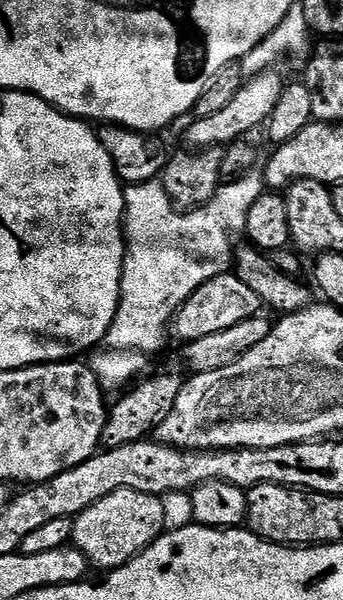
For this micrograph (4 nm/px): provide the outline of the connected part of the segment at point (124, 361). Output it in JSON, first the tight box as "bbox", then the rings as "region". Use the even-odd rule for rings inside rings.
{"bbox":[91,171,267,384],"region":[[[260,171],[247,174],[243,178],[239,178],[230,184],[222,183],[217,189],[214,196],[208,200],[201,208],[195,208],[189,211],[178,210],[173,207],[173,199],[165,192],[165,185],[157,180],[148,180],[142,184],[131,184],[125,188],[125,269],[121,275],[121,301],[117,307],[115,318],[111,322],[108,334],[101,341],[99,347],[92,353],[91,367],[97,374],[97,379],[109,384],[125,384],[132,376],[137,376],[149,364],[149,356],[145,352],[157,352],[165,344],[164,328],[170,327],[171,321],[176,317],[178,310],[185,305],[185,300],[191,298],[191,294],[195,294],[195,290],[199,290],[199,286],[203,286],[203,282],[207,282],[216,276],[226,275],[230,271],[231,265],[235,260],[235,243],[233,244],[233,236],[241,236],[247,226],[247,214],[251,211],[251,206],[255,203],[255,198],[259,198],[262,192],[266,191],[267,185]]]}

